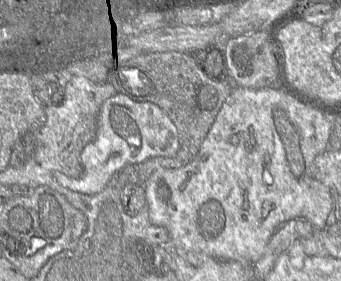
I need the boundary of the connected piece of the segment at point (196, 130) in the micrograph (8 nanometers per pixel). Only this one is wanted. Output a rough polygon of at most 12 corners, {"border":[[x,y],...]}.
{"border":[[224,46],[111,57],[117,95],[174,123],[175,168],[198,153],[232,86]]}

